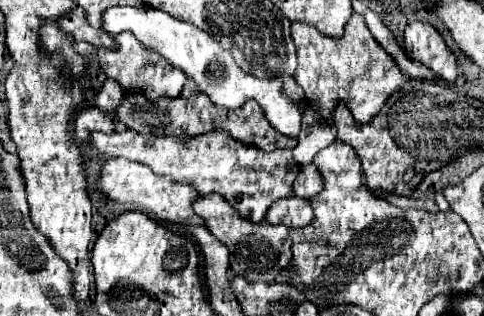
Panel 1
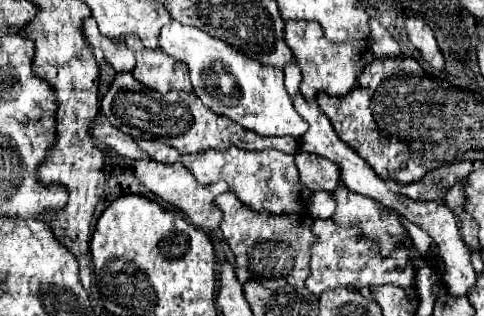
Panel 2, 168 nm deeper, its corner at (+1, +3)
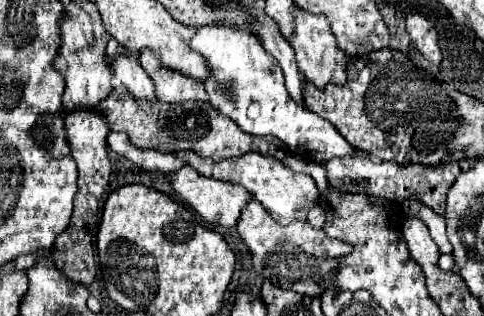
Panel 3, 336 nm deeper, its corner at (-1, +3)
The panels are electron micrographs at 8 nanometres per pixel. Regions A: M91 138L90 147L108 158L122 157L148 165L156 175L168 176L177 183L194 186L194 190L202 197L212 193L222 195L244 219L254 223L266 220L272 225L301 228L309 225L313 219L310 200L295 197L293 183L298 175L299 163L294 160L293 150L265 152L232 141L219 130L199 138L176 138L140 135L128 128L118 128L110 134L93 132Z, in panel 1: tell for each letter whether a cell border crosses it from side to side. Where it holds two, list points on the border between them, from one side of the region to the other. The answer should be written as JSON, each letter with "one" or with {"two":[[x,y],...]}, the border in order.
{"A":{"two":[[294,197],[290,196],[276,201],[267,211],[266,219]]}}

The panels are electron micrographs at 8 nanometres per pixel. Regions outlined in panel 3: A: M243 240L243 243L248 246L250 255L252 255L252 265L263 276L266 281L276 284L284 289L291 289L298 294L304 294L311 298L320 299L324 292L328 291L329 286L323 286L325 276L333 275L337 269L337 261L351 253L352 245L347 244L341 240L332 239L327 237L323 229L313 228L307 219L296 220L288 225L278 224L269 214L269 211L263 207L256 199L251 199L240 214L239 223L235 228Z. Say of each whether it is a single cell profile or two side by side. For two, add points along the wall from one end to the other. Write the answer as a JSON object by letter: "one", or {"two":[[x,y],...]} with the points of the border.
{"A":"one"}

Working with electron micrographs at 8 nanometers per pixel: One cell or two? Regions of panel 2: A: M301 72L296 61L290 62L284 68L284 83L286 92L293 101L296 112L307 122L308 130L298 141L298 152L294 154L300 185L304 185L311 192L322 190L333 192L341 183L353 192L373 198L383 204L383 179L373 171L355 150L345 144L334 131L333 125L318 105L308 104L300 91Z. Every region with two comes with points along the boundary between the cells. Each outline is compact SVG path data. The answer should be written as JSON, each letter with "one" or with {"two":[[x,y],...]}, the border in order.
{"A":{"two":[[298,149],[321,155],[332,161],[339,169],[342,182]]}}

